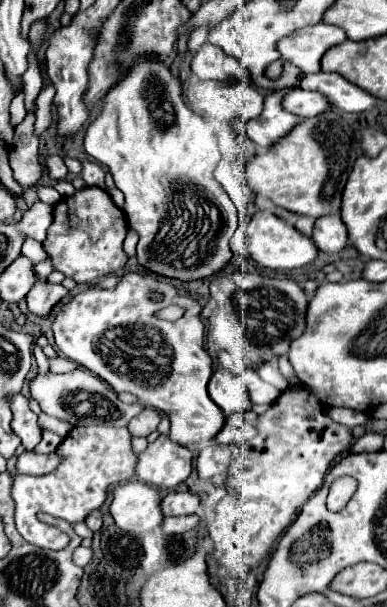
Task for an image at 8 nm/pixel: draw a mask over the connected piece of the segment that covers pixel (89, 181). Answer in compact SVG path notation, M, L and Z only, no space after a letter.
M81 160L81 164L83 164L83 170L79 176L85 180L85 184L105 188L105 170L101 168L101 164L91 164L89 160Z

